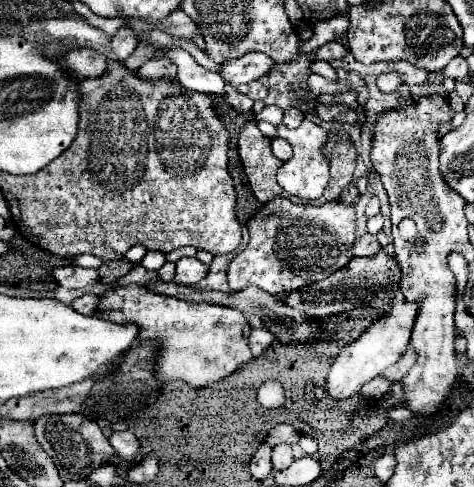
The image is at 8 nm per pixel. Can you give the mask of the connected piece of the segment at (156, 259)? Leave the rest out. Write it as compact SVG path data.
M148 250L146 254L144 254L144 258L142 258L142 266L144 268L148 268L148 270L158 270L162 264L166 262L166 258L164 258L164 254L162 252L156 252L156 250Z

